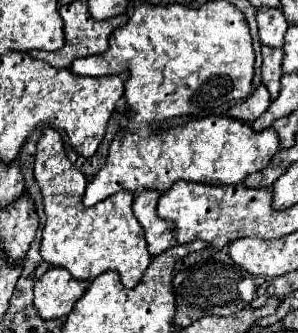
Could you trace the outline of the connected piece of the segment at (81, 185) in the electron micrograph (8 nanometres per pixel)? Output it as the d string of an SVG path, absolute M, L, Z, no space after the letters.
M44 128L36 144L34 176L44 198L44 232L42 232L42 258L58 268L66 268L74 278L92 282L96 276L116 270L126 288L140 282L152 256L144 238L144 230L132 212L134 194L118 192L112 198L86 208L82 194L86 190L86 176L68 160L62 136L54 128Z

